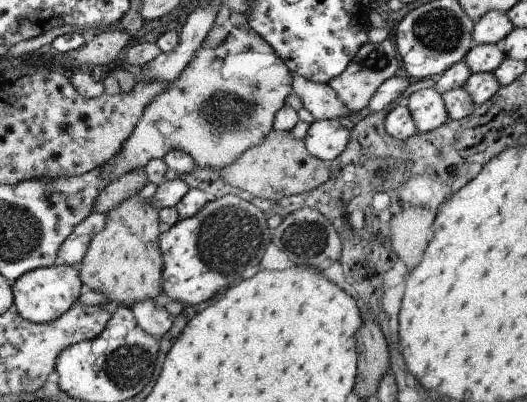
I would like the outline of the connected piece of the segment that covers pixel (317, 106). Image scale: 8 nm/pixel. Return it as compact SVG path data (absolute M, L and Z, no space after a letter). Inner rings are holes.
M292 76L292 93L299 95L304 108L310 111L316 120L334 120L351 112L328 83L312 82L301 76Z

